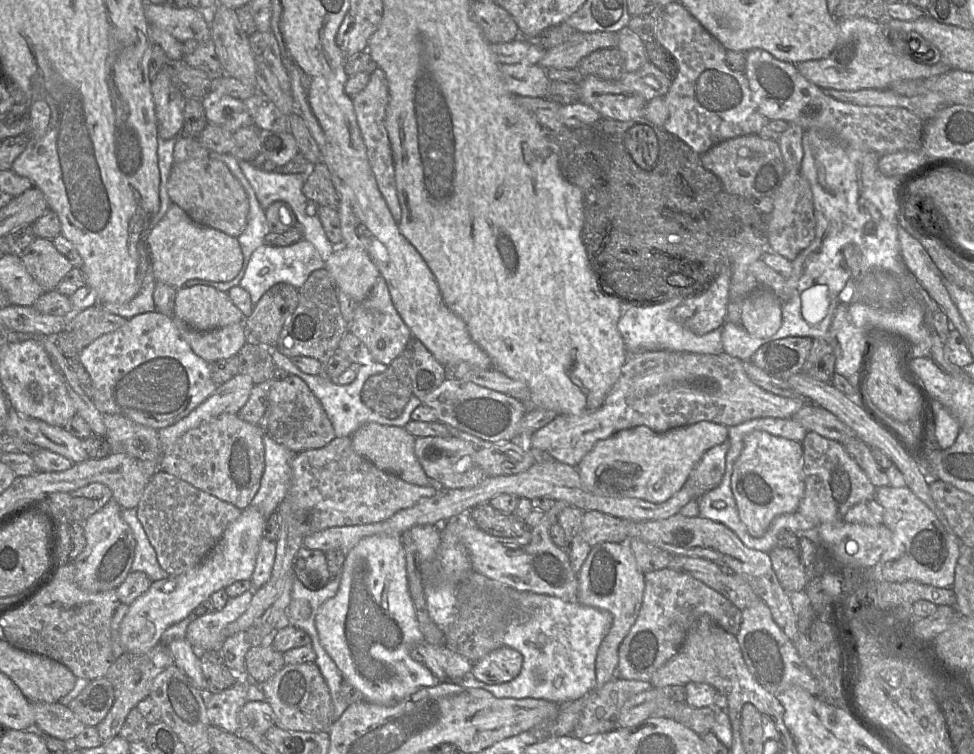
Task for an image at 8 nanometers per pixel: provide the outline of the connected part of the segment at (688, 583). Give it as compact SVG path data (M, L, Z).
M668 567L644 573L644 580L644 596L639 615L619 647L616 677L649 682L653 673L677 654L689 628L704 614L711 616L715 623L727 632L735 636L738 634L742 622L742 611L700 580Z

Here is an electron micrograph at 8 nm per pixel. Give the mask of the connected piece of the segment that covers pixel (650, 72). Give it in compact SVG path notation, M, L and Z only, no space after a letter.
M651 62L645 63L635 72L624 72L616 81L642 95L647 102L656 97L664 97L672 83L672 80Z

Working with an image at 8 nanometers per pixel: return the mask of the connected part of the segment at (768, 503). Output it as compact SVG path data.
M753 431L745 437L741 454L733 466L731 489L737 504L739 517L751 536L762 537L776 517L798 511L805 491L802 457L803 447L799 442L774 436L764 431Z

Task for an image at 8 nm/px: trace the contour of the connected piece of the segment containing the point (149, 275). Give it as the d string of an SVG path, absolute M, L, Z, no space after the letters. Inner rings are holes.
M152 265L148 268L142 286L138 294L128 303L122 305L99 304L102 309L110 314L115 314L125 319L131 319L135 316L152 313L156 311L153 299L153 293L156 280L153 275Z

